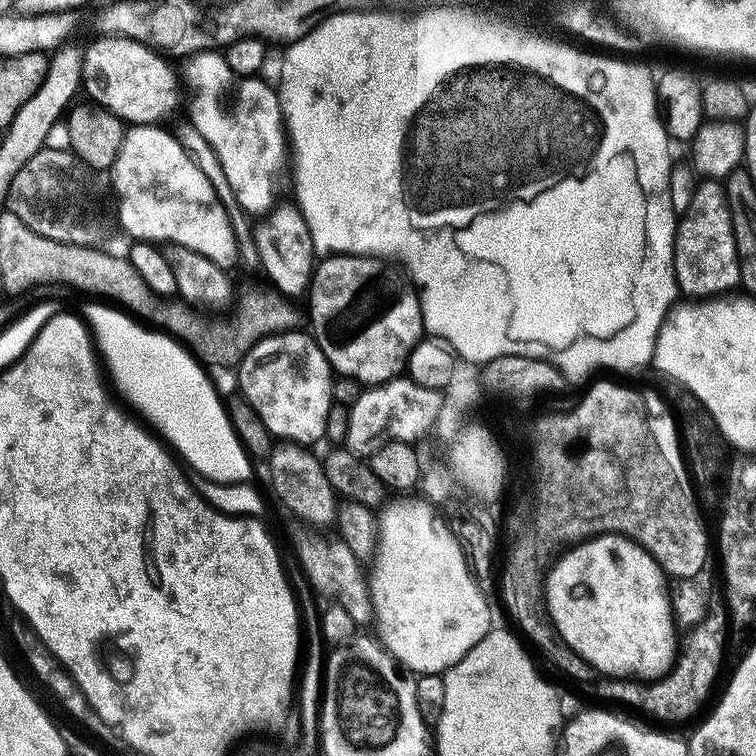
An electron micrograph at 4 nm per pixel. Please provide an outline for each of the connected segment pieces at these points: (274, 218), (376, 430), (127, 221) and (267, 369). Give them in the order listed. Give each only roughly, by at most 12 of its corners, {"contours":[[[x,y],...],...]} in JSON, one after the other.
{"contours":[[[277,207],[255,225],[262,272],[285,298],[312,286],[303,211]],[[407,376],[349,405],[345,449],[368,458],[433,429],[443,393]],[[154,124],[110,169],[119,227],[235,269],[210,178]],[[307,331],[265,336],[239,395],[274,438],[325,439],[334,373]]]}

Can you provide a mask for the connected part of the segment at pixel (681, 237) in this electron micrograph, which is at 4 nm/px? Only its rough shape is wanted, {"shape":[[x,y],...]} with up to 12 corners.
{"shape":[[697,183],[679,213],[674,284],[720,298],[740,288],[726,188]]}

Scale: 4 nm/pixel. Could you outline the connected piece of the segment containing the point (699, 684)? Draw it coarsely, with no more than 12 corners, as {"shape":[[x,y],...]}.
{"shape":[[726,650],[688,660],[653,682],[600,678],[602,699],[664,724],[705,711]]}

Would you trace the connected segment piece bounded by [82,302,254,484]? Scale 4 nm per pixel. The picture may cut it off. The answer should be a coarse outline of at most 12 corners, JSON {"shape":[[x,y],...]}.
{"shape":[[108,302],[82,308],[107,375],[193,473],[253,461],[205,365]]}

